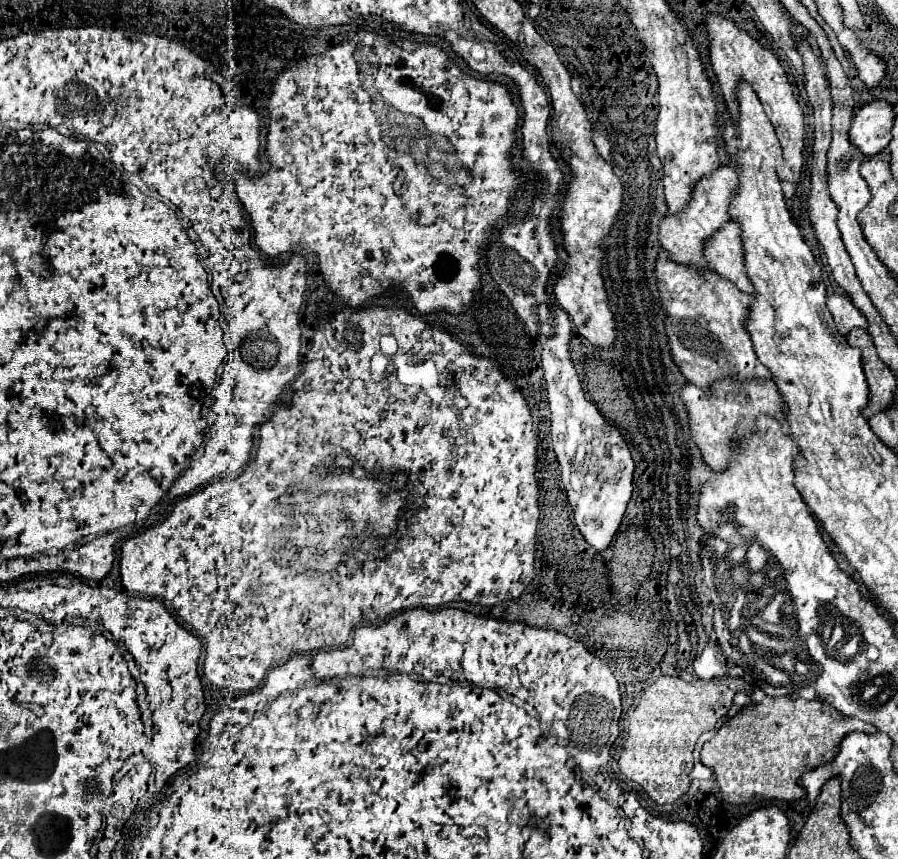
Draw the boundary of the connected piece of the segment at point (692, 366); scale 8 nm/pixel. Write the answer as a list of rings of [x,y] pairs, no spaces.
[[[662,251],[656,261],[660,301],[666,309],[666,333],[670,337],[672,357],[678,369],[696,387],[708,387],[720,375],[740,375],[740,379],[772,379],[768,367],[756,359],[748,335],[748,305],[752,295],[742,293],[732,283],[714,273],[694,273],[690,267],[668,259]]]

